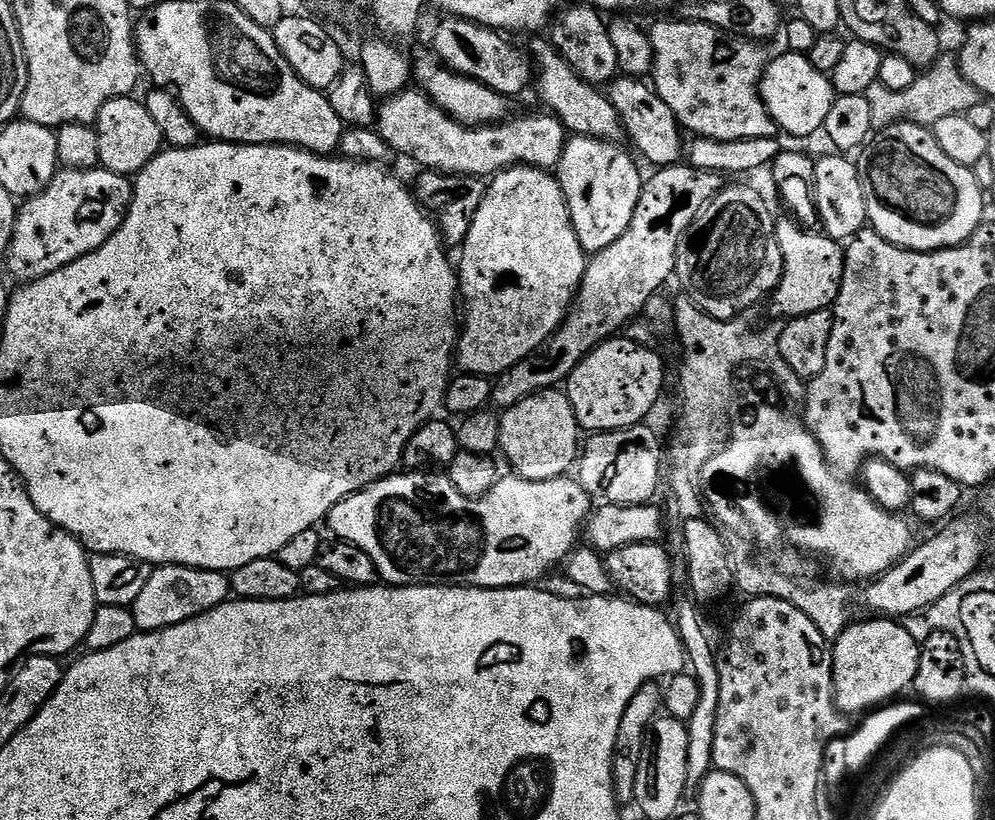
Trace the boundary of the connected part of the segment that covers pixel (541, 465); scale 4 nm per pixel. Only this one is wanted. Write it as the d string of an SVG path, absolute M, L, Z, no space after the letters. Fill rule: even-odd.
M563 391L536 392L500 416L499 451L504 452L505 458L512 463L511 471L527 480L549 480L569 475L581 448L582 429Z

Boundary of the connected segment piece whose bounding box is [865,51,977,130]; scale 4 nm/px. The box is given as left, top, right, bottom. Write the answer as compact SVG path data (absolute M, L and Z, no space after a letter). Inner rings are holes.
M953 51L942 52L935 63L925 69L908 90L888 90L877 81L868 88L865 96L870 107L872 127L876 130L883 130L901 122L932 127L942 118L967 115L970 108L977 103L975 88L962 74L959 57Z

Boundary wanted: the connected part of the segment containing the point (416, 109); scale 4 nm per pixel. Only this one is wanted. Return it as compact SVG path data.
M405 90L397 96L387 97L379 105L374 128L393 153L401 152L406 159L421 164L421 169L455 176L491 178L517 164L552 170L560 163L566 143L564 123L554 115L543 115L520 116L517 120L509 118L499 124L470 128L450 119L426 93Z

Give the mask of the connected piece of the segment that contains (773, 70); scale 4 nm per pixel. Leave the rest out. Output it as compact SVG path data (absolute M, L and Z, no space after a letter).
M781 51L777 60L767 61L764 73L760 79L760 97L764 103L764 109L768 117L774 121L781 133L789 132L792 136L812 136L819 133L826 122L826 114L830 114L830 106L836 100L836 91L832 89L832 81L824 76L808 61L809 57L802 52Z

